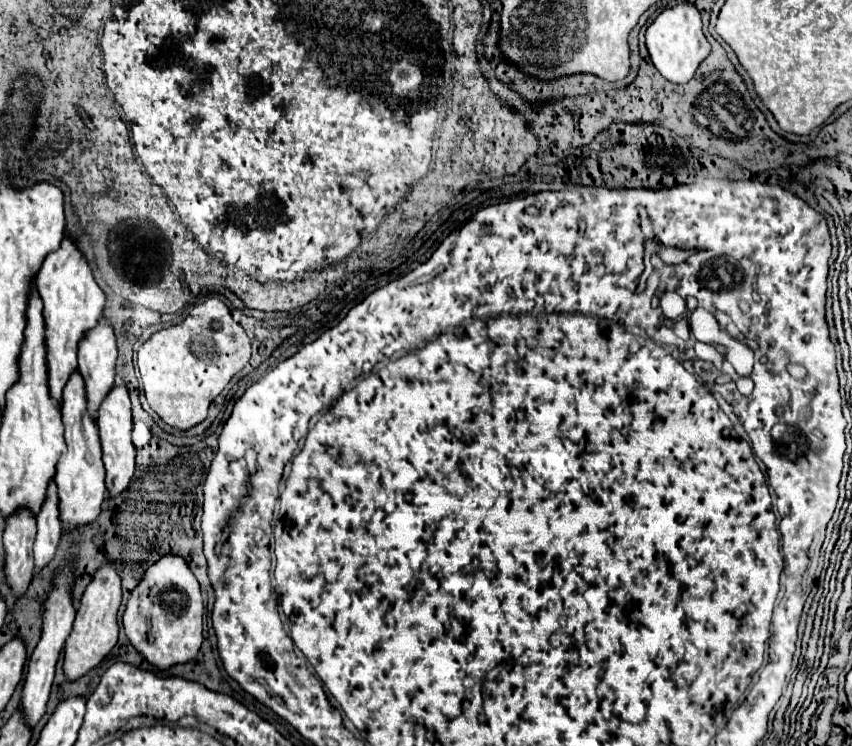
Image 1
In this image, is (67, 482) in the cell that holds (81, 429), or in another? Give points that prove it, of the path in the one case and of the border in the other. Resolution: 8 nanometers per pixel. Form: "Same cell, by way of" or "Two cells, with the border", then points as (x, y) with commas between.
Same cell, by way of (79, 454)

